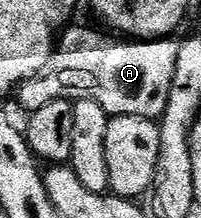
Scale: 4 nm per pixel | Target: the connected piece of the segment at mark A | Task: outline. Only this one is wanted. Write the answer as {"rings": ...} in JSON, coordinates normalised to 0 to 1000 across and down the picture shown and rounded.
{"rings":[[[343,128],[289,170],[284,216],[234,326],[164,367],[134,367],[90,390],[85,445],[95,440],[95,477],[119,495],[119,518],[149,523],[204,505],[204,486],[244,486],[254,459],[458,459],[483,468],[483,486],[527,505],[537,537],[552,541],[677,532],[682,541],[786,555],[811,537],[821,486],[841,468],[851,381],[871,353],[896,211],[886,179],[776,174],[692,183],[687,193],[637,193],[612,174],[527,183],[522,170],[488,165],[453,128]]]}

